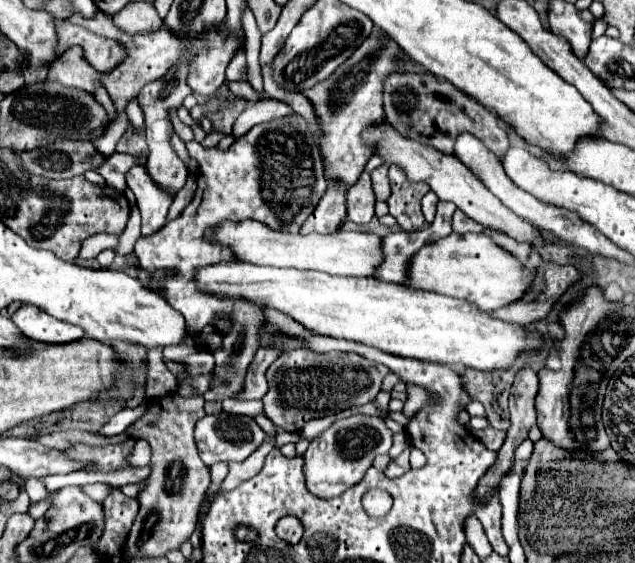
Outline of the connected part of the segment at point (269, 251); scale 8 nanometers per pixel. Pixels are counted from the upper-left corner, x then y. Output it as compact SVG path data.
M225 219L215 227L207 227L205 237L209 243L229 249L239 261L253 265L271 265L271 267L295 267L295 269L315 269L329 275L353 275L353 277L371 277L377 261L381 261L381 239L371 233L345 233L337 231L331 235L321 233L287 233L271 229L259 221L231 221Z

